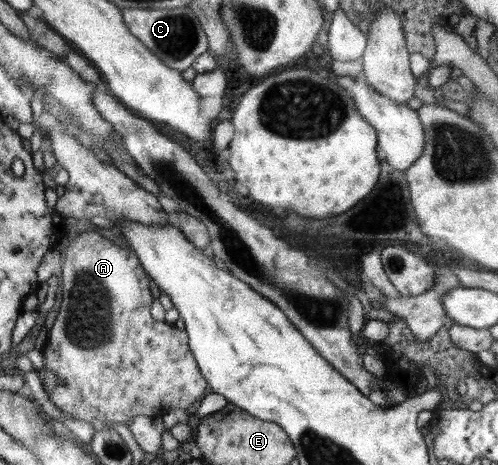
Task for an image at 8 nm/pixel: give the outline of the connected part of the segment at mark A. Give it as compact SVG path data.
M88 230L73 234L69 247L63 251L63 254L65 259L62 261L62 275L60 277L62 302L53 327L50 329L46 339L47 350L43 351L43 360L45 360L43 368L53 371L58 377L58 383L51 391L51 402L64 412L66 417L82 419L89 423L91 423L91 420L100 419L103 422L110 420L127 425L127 420L133 415L163 416L171 409L187 410L197 398L205 396L208 383L201 375L196 359L188 346L187 332L176 328L175 325L166 321L157 321L150 313L153 295L151 294L149 279L147 279L147 274L134 251L122 249L117 243L106 239L103 235L95 232L95 230Z

